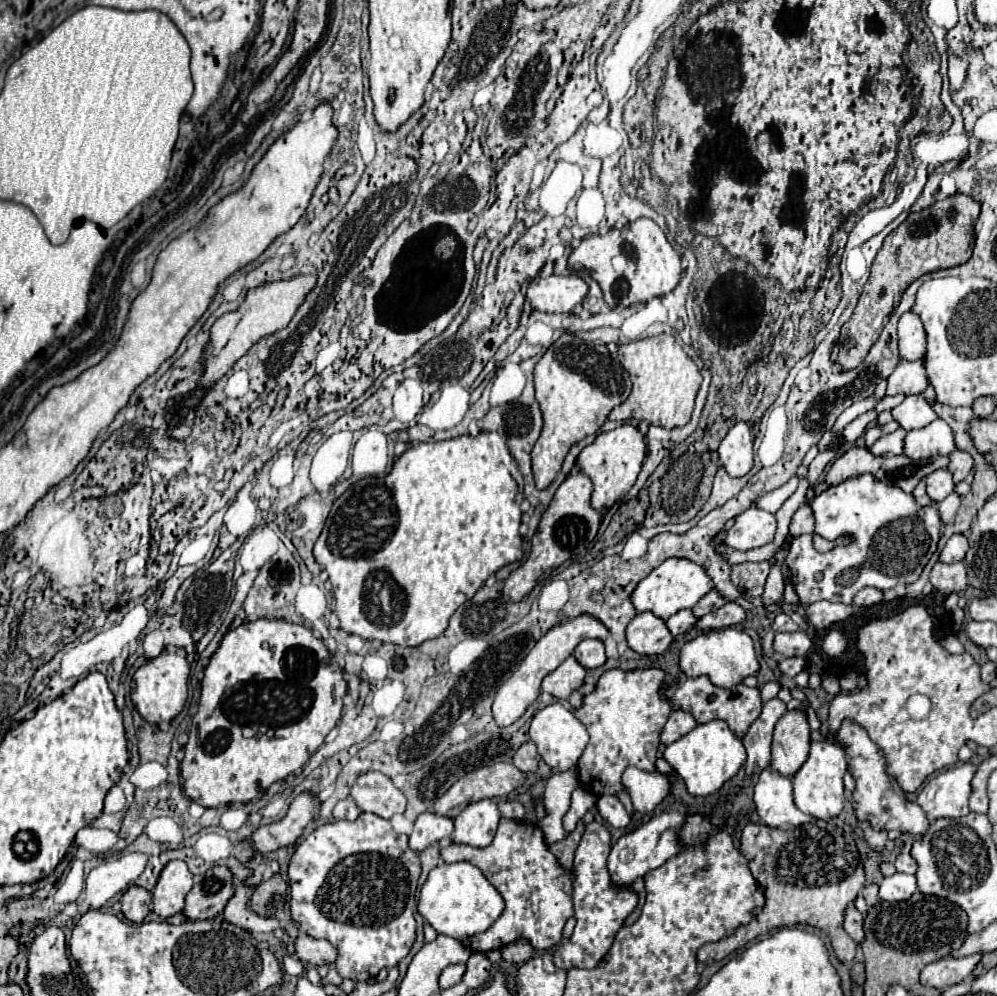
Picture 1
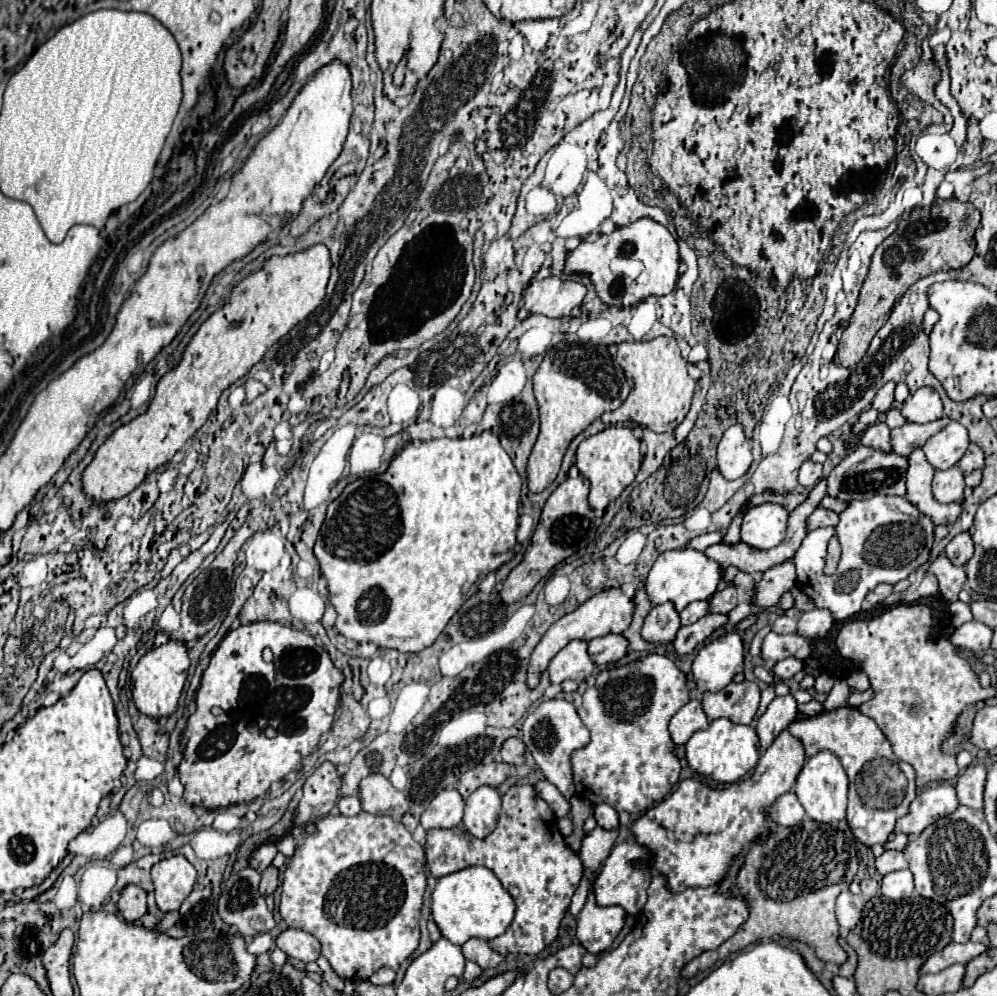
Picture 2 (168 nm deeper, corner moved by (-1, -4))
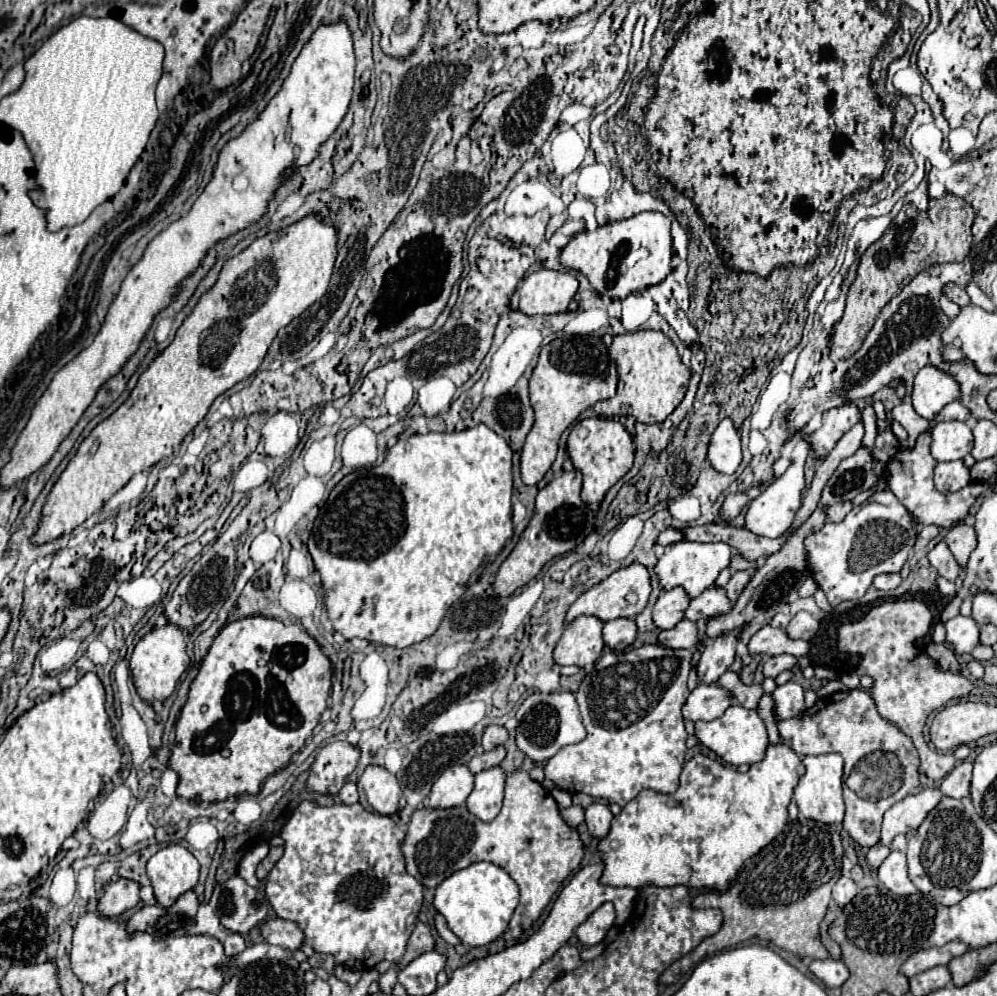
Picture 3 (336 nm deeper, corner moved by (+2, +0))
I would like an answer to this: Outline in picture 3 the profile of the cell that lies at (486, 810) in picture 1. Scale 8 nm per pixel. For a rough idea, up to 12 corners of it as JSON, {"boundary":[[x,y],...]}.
{"boundary":[[502,768],[476,774],[466,800],[482,822],[498,816],[504,800]]}

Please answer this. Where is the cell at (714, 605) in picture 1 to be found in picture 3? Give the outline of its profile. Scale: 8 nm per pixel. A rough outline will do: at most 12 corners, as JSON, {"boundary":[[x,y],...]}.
{"boundary":[[752,570],[736,572],[724,586],[732,604],[752,578]]}

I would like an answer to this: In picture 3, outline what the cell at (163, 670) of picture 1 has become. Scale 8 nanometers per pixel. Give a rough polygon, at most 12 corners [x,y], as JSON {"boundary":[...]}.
{"boundary":[[166,624],[134,648],[138,696],[166,700],[188,668],[184,631]]}

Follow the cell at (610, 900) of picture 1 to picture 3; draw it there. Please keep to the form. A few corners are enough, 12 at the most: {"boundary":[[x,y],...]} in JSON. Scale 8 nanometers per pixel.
{"boundary":[[606,902],[576,928],[588,946],[600,944],[614,924],[614,904]]}

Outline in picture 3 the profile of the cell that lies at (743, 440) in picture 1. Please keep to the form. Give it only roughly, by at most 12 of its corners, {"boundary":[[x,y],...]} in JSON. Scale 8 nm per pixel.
{"boundary":[[730,418],[714,430],[708,460],[722,474],[740,466],[742,444]]}

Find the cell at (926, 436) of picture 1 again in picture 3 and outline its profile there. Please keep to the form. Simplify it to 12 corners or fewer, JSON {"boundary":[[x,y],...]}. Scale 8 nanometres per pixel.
{"boundary":[[938,422],[932,430],[934,460],[950,462],[970,454],[966,422]]}

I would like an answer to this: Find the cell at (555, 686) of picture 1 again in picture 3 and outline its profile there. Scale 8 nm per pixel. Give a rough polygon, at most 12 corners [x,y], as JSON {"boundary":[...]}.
{"boundary":[[578,616],[554,650],[558,666],[590,670],[604,652],[602,620]]}

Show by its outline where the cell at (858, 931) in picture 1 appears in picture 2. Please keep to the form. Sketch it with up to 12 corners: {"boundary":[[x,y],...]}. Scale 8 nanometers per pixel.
{"boundary":[[847,888],[837,898],[837,920],[853,930],[865,900]]}

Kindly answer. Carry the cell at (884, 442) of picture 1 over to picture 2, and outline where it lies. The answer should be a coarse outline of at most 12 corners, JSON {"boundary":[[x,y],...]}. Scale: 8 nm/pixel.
{"boundary":[[947,416],[893,428],[893,450],[909,456],[945,428]]}

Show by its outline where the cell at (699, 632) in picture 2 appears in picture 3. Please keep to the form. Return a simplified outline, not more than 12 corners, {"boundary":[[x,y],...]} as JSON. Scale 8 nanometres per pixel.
{"boundary":[[678,622],[662,630],[660,644],[692,650],[698,644],[696,622]]}

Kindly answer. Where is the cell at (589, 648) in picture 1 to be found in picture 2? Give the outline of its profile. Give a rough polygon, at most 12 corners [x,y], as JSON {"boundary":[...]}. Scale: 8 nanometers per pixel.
{"boundary":[[607,634],[589,642],[595,664],[615,664],[627,654],[629,640]]}

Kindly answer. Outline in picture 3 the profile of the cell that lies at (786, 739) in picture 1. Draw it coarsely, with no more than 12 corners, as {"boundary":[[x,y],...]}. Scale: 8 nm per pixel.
{"boundary":[[784,742],[694,756],[600,842],[602,884],[726,890],[788,822]]}

